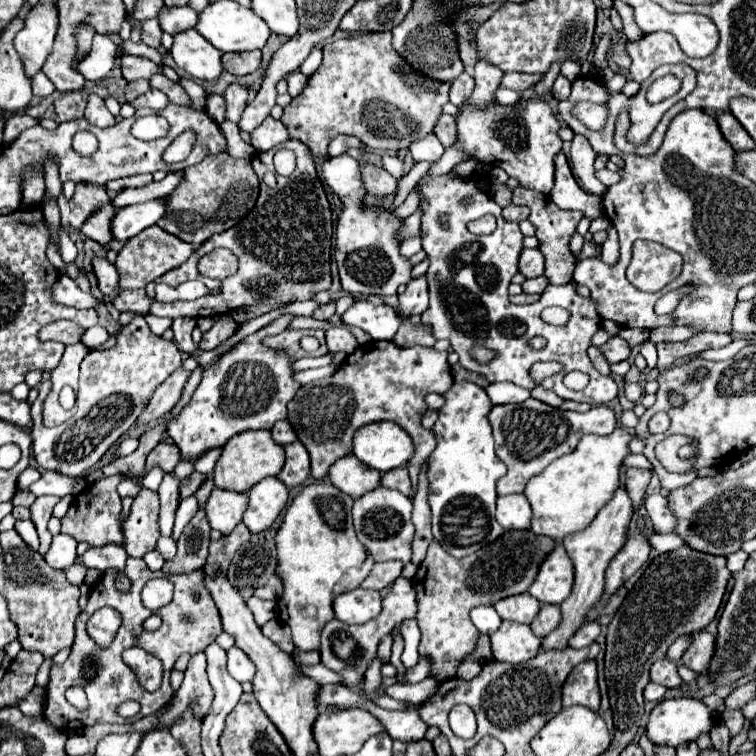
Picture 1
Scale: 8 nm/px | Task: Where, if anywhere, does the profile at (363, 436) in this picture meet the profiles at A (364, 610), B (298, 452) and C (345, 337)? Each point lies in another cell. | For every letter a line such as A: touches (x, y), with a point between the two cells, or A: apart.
A: apart
B: apart
C: apart

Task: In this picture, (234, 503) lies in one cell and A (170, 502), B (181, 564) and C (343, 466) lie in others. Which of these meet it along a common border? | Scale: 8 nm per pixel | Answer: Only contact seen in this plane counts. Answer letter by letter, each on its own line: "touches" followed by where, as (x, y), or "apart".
A: apart
B: touches (206, 517)
C: apart

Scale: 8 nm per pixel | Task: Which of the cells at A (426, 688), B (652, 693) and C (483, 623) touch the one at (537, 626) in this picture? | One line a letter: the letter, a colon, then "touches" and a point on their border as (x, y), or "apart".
A: apart
B: apart
C: apart

